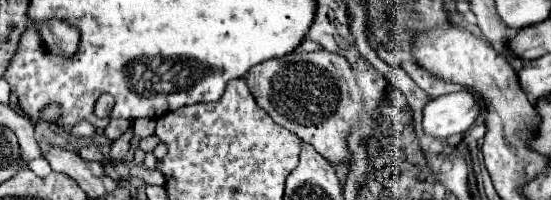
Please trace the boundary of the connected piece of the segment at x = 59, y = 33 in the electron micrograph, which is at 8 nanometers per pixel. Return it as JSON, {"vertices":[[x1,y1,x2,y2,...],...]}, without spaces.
{"vertices":[[53,18,53,22,41,22,39,34,45,50,51,54,71,58,77,52,81,34,77,34,69,22,57,22,57,18]]}

